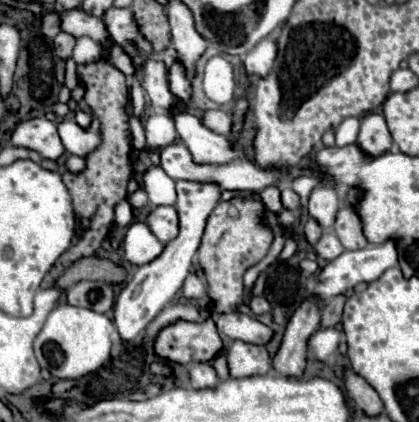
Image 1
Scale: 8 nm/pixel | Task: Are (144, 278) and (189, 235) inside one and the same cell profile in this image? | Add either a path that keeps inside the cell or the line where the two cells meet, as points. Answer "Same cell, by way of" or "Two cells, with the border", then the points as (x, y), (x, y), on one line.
Same cell, by way of (142, 273), (151, 270), (174, 246)

